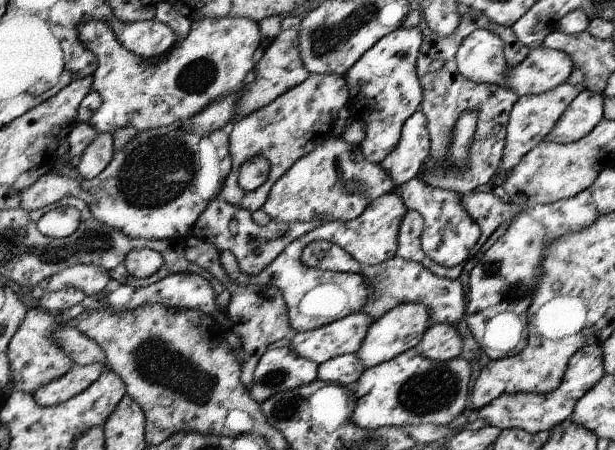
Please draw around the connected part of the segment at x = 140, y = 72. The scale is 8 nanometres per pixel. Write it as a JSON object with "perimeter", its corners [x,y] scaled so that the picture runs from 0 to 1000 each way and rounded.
{"perimeter":[[[402,38],[333,40],[315,44],[314,64],[309,67],[304,84],[298,87],[294,96],[288,93],[288,100],[278,104],[270,118],[241,131],[233,131],[233,127],[213,118],[213,113],[190,87],[187,64],[184,64],[174,47],[158,47],[158,42],[154,42],[154,47],[145,47],[145,51],[135,51],[133,73],[135,87],[132,87],[132,96],[135,96],[141,109],[156,118],[158,127],[163,131],[163,147],[154,164],[153,198],[167,211],[169,227],[166,244],[148,264],[146,276],[151,278],[151,282],[158,282],[164,298],[184,298],[189,291],[193,291],[193,287],[210,280],[220,282],[220,287],[224,287],[226,291],[252,287],[278,276],[291,276],[294,269],[301,269],[301,264],[311,264],[311,260],[324,256],[324,251],[327,251],[333,238],[340,238],[350,220],[366,216],[366,211],[372,211],[372,207],[385,207],[385,202],[395,193],[400,178],[408,169],[410,153],[415,149],[418,120],[426,93],[421,53],[415,51],[415,47],[408,47],[408,42],[402,42]]]}

